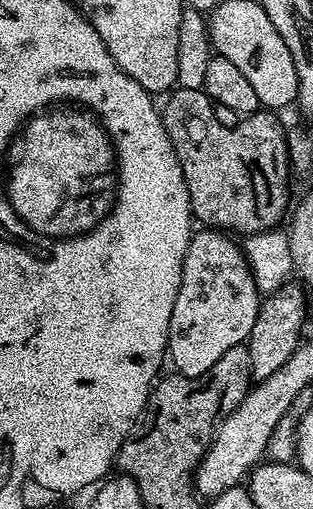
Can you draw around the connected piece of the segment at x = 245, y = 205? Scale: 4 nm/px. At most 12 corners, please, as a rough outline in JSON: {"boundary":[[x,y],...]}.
{"boundary":[[202,89],[161,120],[194,217],[276,229],[291,208],[289,141],[258,110],[228,128]]}

